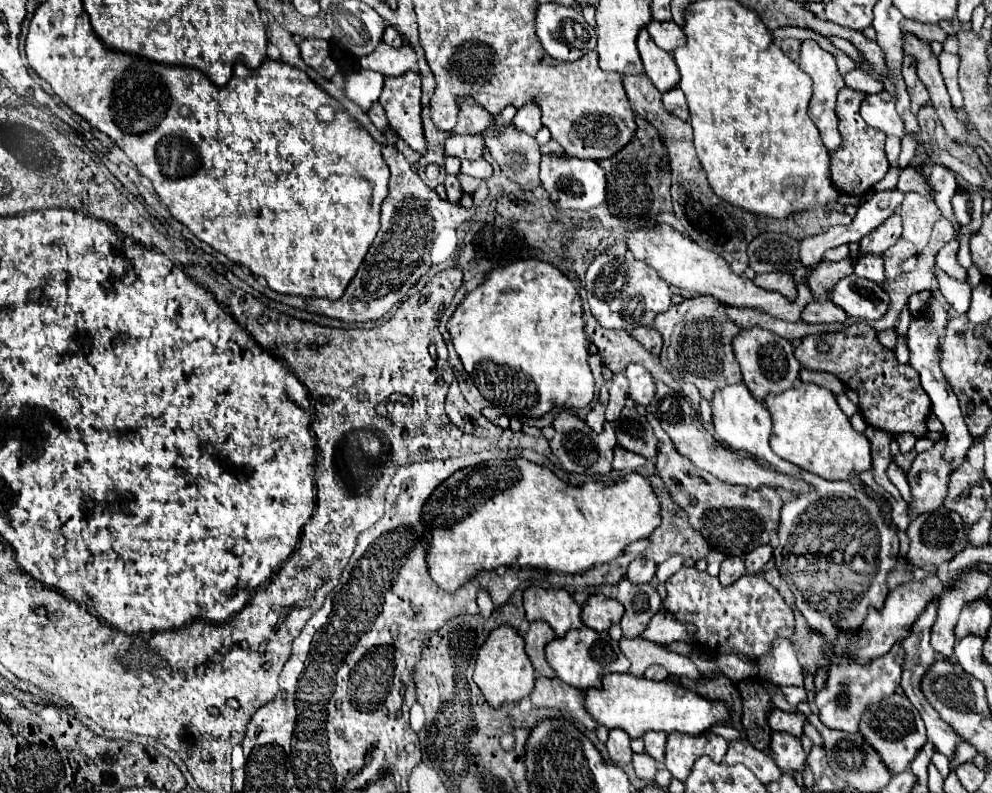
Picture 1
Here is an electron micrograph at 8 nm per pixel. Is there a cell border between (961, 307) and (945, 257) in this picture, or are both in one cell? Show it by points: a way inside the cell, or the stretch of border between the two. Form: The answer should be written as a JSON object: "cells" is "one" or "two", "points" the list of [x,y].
{"cells":"two","points":[[936,267],[939,267],[941,268],[941,270],[944,270],[944,273],[947,273],[948,277],[956,278],[961,282],[965,281]]}

